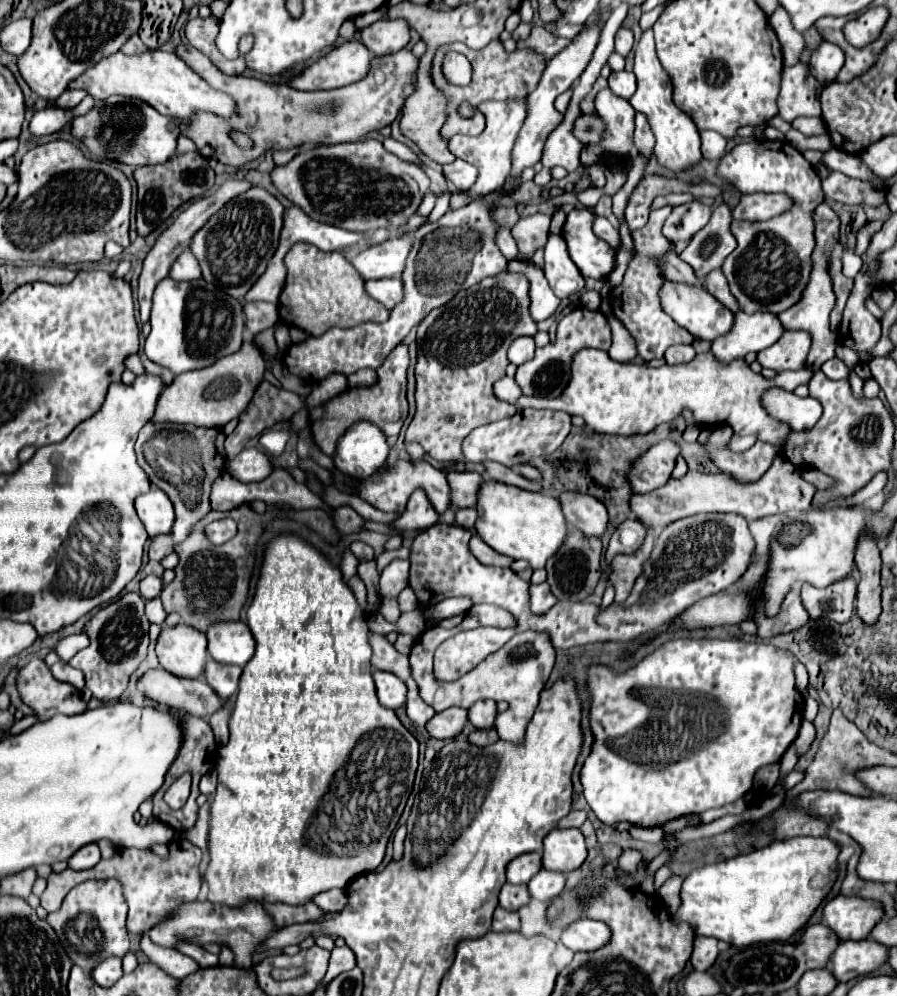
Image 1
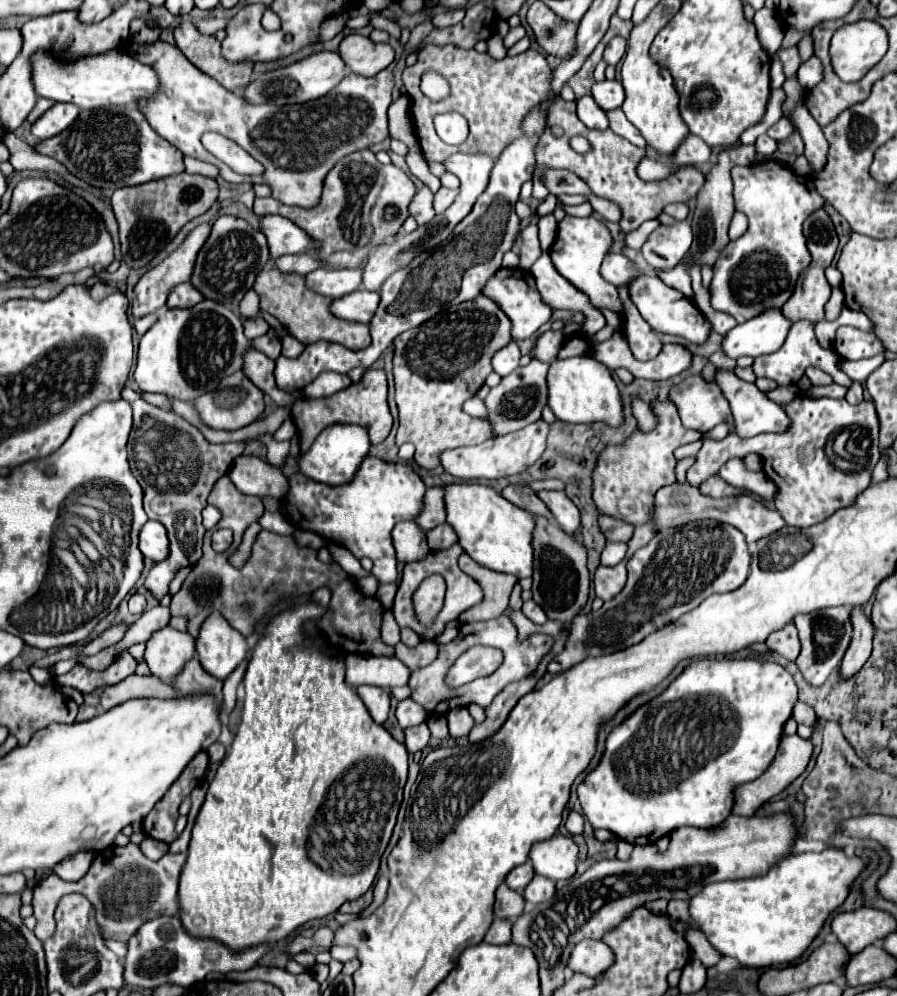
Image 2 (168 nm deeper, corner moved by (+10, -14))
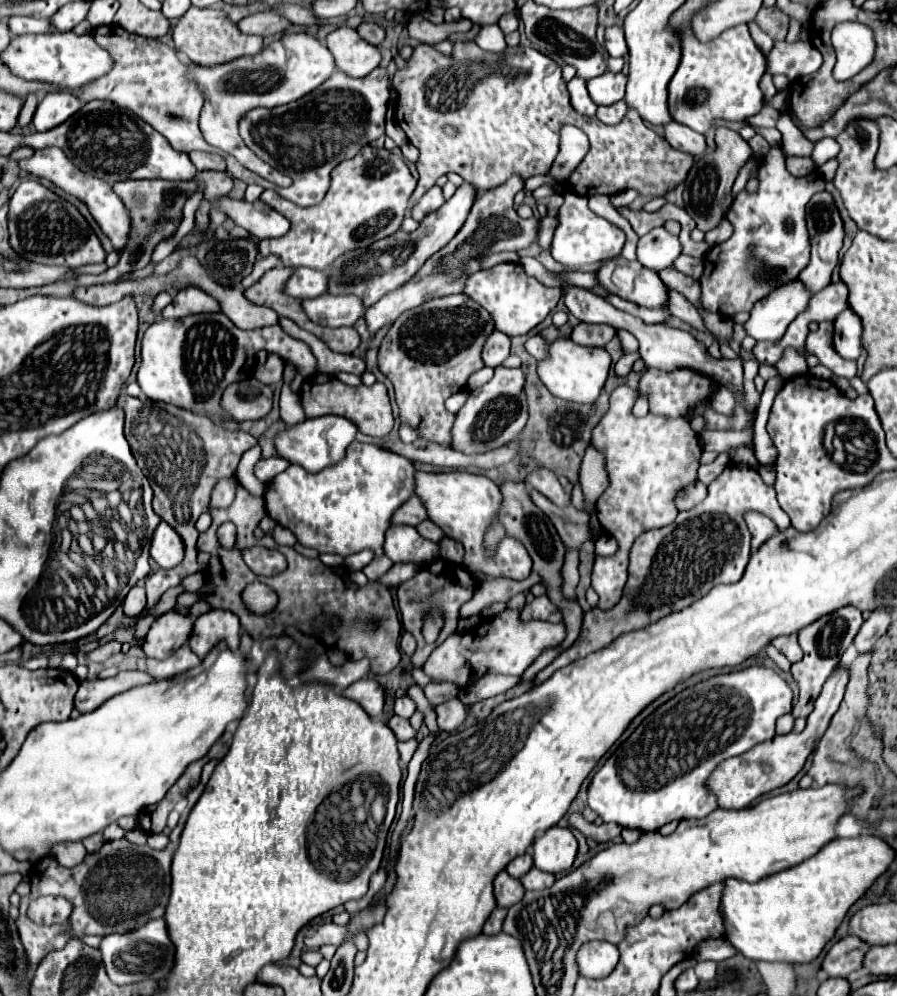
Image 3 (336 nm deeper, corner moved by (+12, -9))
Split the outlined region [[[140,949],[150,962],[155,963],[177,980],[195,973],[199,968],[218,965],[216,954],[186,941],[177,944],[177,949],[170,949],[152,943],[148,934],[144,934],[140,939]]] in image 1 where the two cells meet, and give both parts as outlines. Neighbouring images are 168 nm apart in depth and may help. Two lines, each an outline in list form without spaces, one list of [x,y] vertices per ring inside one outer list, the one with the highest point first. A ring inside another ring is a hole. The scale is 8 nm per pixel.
[[[148,934],[142,935],[140,949],[150,962],[161,967],[173,979],[184,979],[184,977],[195,973],[199,969],[198,963],[188,957],[188,955],[179,953],[177,949],[161,947],[152,943]]]
[[[182,941],[177,944],[177,951],[188,955],[192,960],[198,963],[199,968],[215,967],[218,965],[218,958],[216,954],[209,953],[206,949],[199,947],[199,945],[193,945],[190,942]]]

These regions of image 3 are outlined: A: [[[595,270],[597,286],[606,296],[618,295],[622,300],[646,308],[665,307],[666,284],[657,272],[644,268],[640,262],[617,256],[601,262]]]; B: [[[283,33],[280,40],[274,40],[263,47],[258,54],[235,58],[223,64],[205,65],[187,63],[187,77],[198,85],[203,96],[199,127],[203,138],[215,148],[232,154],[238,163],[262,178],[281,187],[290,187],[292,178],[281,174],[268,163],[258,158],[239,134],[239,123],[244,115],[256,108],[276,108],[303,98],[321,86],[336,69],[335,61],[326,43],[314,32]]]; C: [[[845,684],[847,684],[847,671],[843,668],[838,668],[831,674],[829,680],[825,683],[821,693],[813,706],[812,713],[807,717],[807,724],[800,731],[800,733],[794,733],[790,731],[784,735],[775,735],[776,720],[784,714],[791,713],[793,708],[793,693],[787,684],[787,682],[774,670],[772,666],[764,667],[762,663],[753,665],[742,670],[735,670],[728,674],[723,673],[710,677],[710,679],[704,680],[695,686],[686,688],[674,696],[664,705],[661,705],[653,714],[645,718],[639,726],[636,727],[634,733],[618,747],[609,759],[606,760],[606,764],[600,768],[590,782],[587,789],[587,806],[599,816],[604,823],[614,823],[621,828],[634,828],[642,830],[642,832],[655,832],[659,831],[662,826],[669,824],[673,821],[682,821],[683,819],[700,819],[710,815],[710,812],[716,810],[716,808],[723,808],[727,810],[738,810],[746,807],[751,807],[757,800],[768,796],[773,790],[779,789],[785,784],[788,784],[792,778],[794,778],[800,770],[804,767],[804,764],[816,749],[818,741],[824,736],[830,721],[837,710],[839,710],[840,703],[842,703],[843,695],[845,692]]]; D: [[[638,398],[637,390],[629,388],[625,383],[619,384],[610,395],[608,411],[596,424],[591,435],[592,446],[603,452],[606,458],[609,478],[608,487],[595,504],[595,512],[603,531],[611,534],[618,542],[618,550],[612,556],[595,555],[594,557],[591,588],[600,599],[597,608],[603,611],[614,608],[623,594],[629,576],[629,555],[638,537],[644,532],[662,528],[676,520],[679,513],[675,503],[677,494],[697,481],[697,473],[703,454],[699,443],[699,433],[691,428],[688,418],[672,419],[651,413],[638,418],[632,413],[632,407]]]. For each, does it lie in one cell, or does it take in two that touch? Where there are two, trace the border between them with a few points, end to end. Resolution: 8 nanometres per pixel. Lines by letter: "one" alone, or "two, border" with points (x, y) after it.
A: one
B: one
C: two, border (775, 735), (744, 753), (726, 758), (708, 776), (704, 786), (719, 806)
D: one

